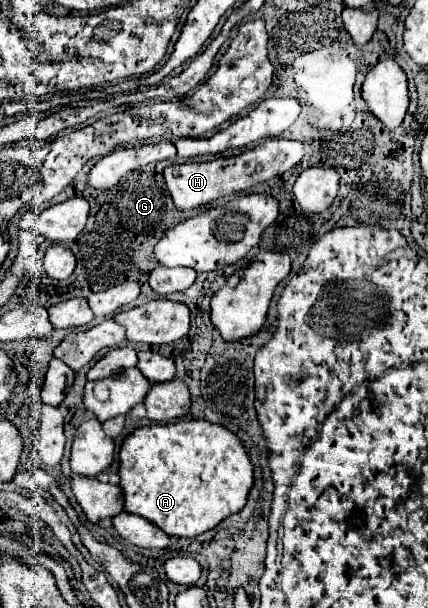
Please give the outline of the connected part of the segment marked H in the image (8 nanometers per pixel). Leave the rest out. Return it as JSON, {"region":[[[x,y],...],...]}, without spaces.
{"region":[[[266,140],[262,144],[258,144],[252,150],[246,150],[244,154],[238,156],[230,156],[230,158],[216,158],[210,162],[186,162],[186,164],[172,164],[166,166],[162,170],[168,192],[174,200],[174,204],[180,210],[198,210],[206,204],[210,204],[216,198],[234,194],[234,192],[242,192],[246,188],[252,188],[260,182],[266,182],[274,176],[284,174],[286,170],[294,168],[300,164],[304,156],[304,148],[302,142],[296,140]]]}

